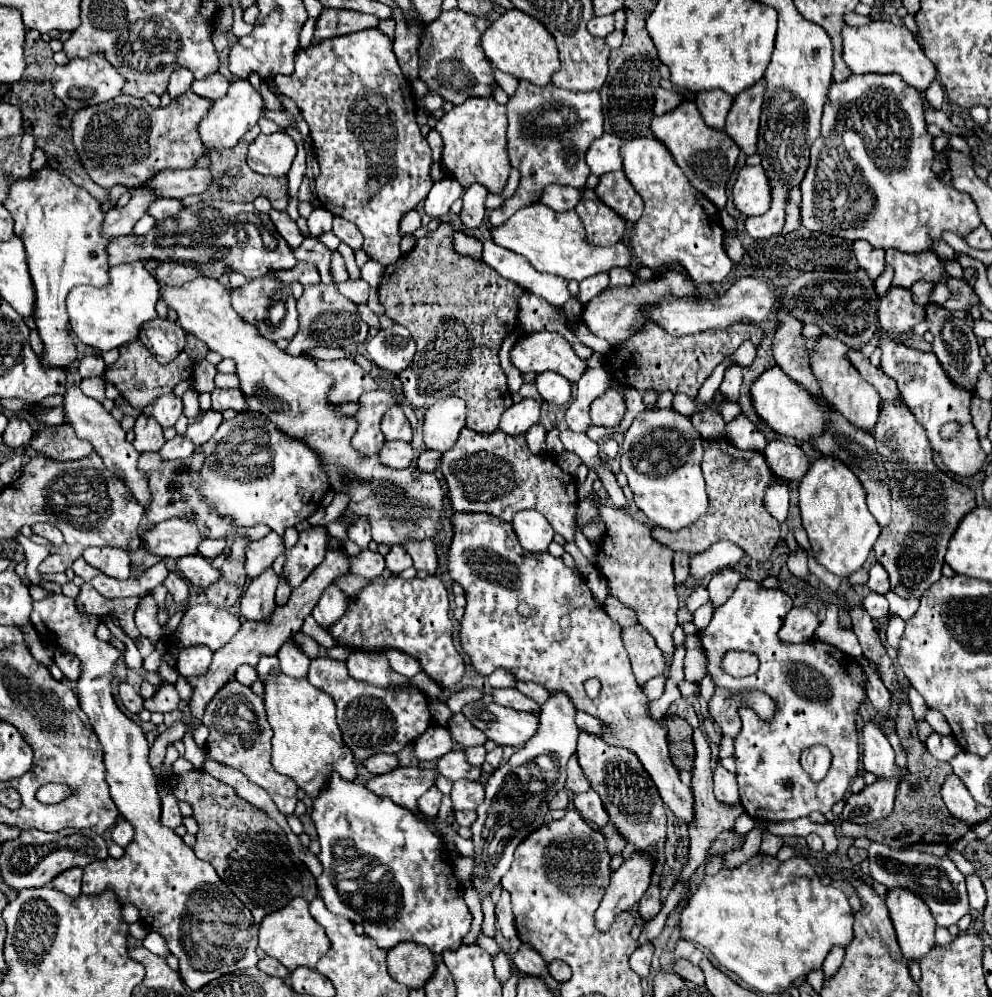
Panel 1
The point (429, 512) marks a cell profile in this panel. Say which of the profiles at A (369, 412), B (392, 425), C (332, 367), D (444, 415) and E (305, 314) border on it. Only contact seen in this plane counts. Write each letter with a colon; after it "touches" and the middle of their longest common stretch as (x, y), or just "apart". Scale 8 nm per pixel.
A: touches (356, 448)
B: apart
C: touches (331, 376)
D: apart
E: touches (292, 355)

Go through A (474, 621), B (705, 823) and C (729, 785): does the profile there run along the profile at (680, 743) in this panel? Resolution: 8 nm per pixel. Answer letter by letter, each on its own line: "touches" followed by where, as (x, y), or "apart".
A: touches (669, 751)
B: touches (694, 749)
C: apart

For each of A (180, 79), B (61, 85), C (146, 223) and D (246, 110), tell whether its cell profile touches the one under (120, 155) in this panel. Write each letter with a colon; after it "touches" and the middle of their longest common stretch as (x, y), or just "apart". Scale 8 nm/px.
A: touches (181, 95)
B: touches (98, 103)
C: apart
D: touches (198, 124)

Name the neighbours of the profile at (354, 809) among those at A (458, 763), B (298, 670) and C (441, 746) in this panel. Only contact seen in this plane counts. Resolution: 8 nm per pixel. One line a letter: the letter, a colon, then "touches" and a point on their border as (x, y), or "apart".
A: apart
B: apart
C: apart

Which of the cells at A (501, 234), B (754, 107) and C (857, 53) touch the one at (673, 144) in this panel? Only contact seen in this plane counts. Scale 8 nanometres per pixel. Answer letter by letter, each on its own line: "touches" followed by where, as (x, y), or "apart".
A: apart
B: touches (731, 139)
C: apart

